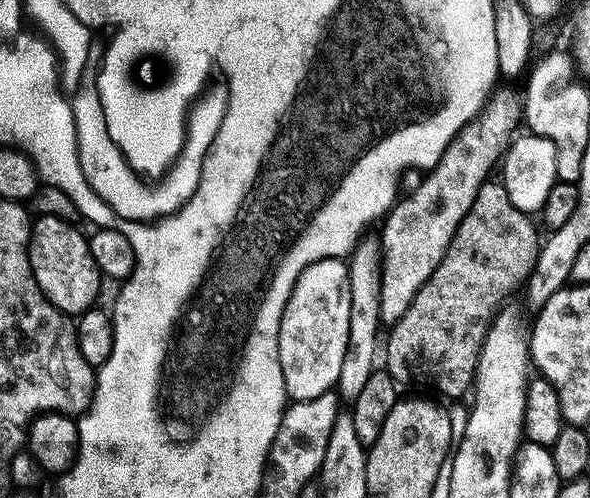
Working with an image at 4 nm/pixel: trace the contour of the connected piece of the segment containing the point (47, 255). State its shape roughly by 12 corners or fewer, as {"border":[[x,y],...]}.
{"border":[[37,216],[29,261],[39,290],[80,317],[103,277],[76,223]]}

